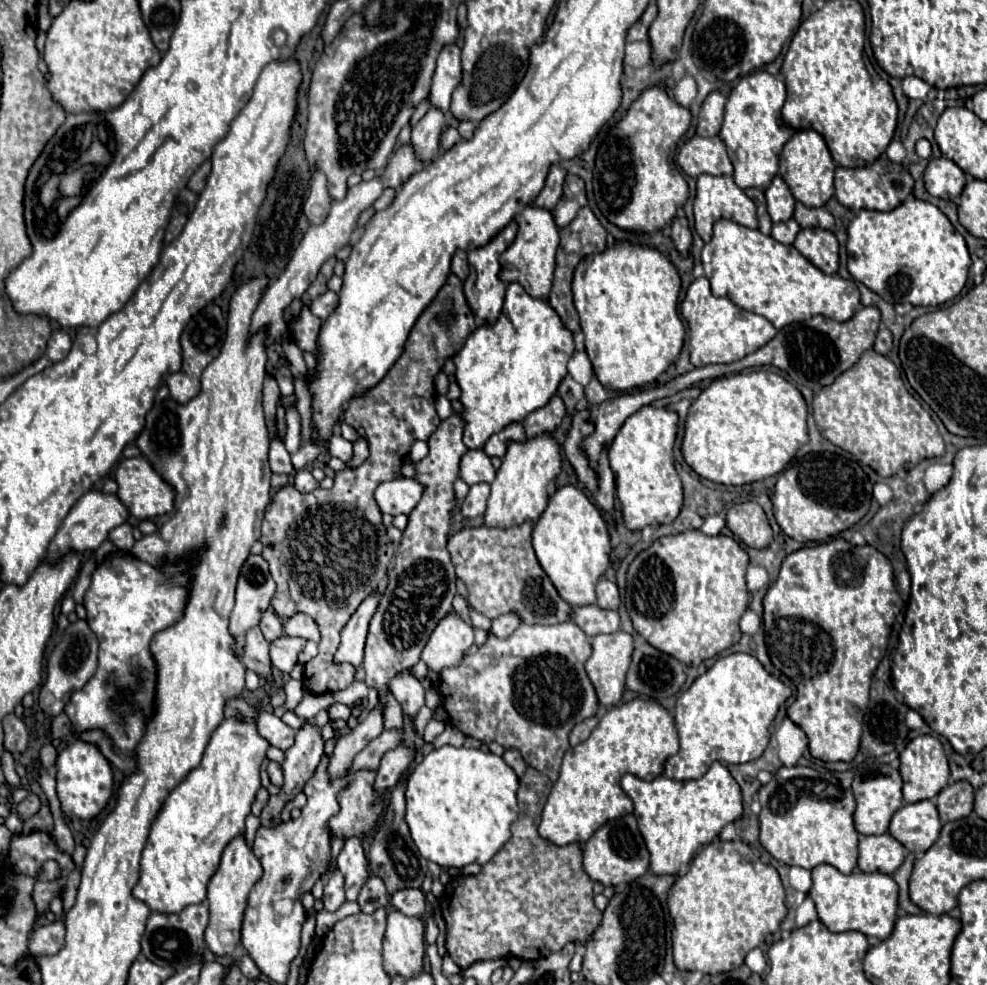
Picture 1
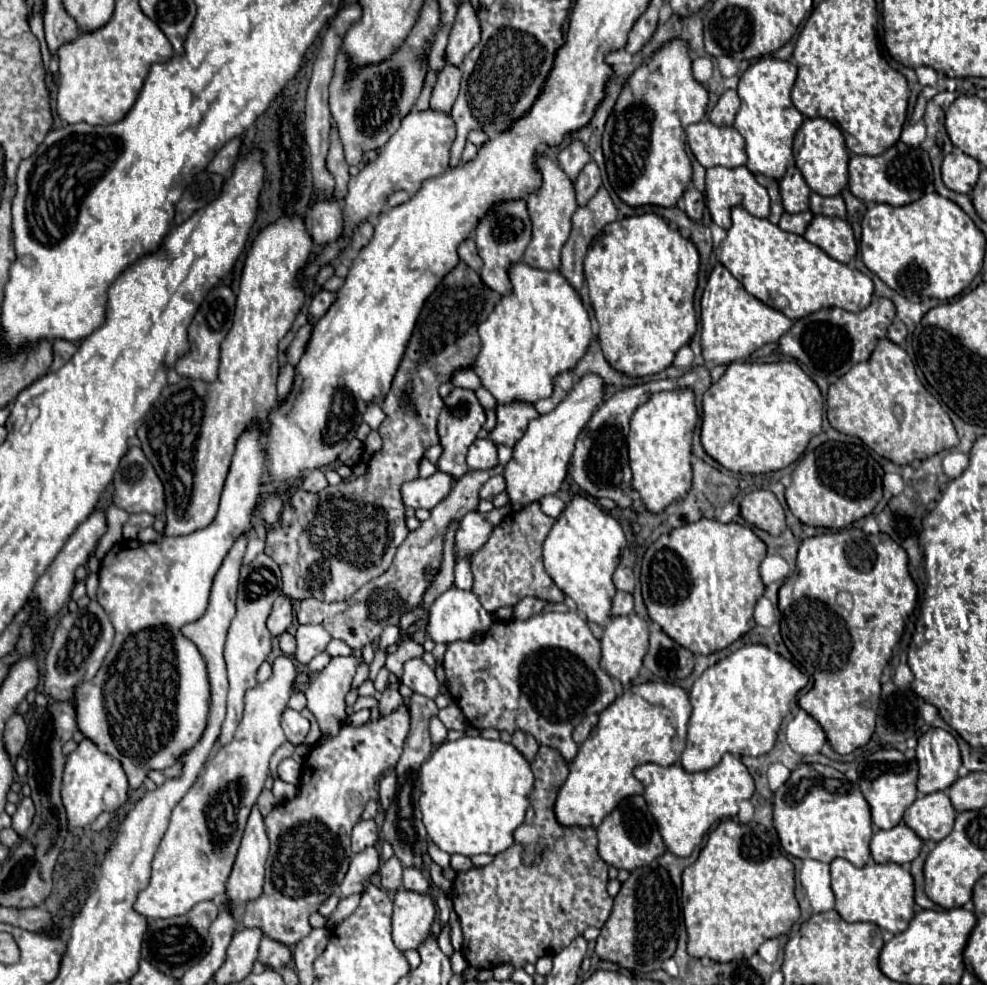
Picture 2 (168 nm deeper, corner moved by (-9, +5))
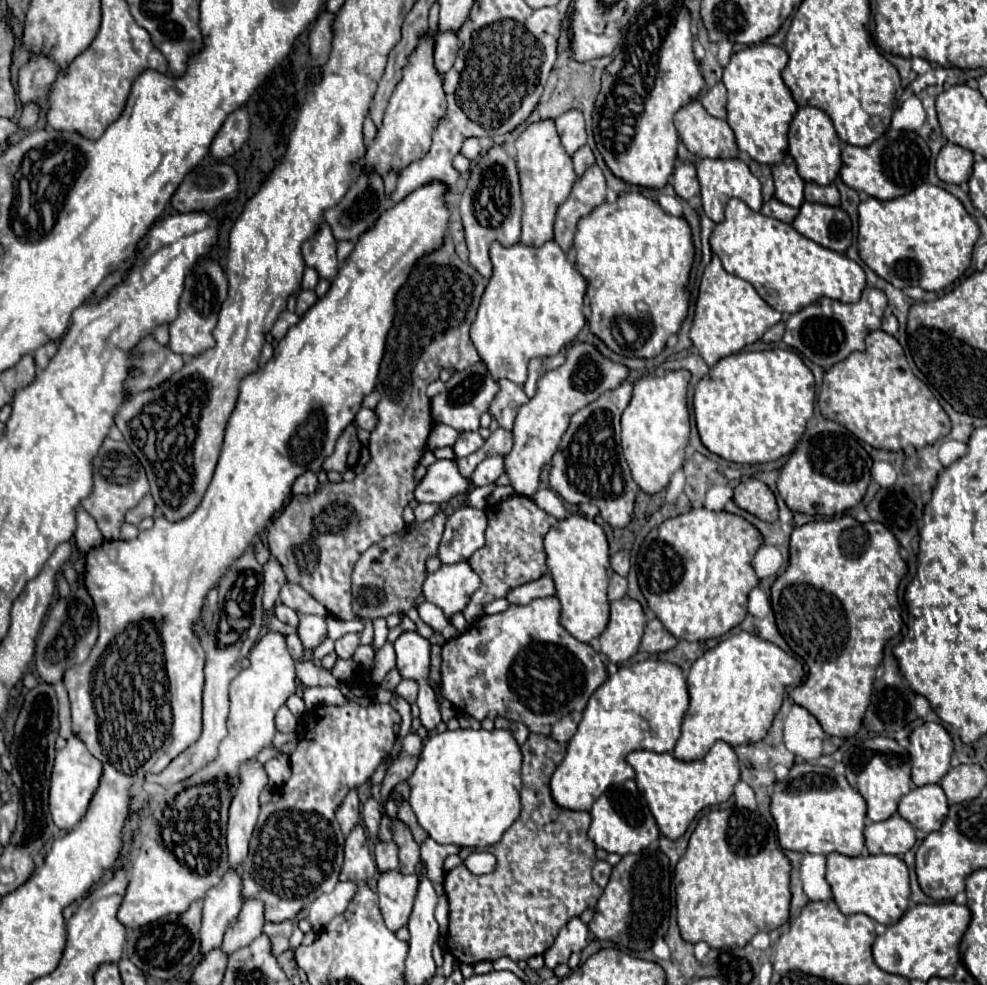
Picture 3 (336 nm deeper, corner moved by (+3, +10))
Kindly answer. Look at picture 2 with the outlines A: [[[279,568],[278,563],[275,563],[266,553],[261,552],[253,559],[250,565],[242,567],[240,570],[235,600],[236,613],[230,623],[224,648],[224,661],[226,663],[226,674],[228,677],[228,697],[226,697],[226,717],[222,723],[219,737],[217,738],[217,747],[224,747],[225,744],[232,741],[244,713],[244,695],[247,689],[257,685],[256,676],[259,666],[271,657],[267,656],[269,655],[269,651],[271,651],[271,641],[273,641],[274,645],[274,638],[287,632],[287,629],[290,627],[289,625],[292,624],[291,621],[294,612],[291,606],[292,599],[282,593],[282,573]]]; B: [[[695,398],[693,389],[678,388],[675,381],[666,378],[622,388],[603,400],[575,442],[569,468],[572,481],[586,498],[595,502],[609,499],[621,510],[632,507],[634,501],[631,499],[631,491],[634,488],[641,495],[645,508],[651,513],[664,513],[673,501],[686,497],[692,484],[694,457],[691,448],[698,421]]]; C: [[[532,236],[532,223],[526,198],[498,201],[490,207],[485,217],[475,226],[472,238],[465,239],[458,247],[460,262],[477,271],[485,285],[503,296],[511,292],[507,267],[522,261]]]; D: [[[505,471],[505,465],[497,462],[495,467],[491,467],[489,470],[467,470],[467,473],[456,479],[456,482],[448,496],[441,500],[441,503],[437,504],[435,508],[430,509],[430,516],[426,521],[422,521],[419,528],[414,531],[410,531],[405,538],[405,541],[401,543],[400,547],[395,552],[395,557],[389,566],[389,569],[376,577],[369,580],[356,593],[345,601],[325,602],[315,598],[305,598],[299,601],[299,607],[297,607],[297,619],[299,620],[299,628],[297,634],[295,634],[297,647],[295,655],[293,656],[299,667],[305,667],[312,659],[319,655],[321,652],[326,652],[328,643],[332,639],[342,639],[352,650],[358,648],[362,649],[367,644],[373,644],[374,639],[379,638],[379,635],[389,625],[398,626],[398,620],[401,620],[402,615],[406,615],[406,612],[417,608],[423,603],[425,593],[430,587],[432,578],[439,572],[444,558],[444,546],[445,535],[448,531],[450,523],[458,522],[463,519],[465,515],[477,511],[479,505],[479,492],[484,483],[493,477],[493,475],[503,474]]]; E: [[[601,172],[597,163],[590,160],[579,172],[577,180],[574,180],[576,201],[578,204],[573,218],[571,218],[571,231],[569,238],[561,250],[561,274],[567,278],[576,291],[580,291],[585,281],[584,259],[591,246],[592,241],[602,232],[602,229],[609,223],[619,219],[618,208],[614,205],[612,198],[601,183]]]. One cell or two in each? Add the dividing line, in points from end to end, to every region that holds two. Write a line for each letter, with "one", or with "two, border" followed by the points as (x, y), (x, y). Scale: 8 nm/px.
A: two, border (281, 593), (272, 602), (271, 610), (265, 622), (269, 632), (274, 637)
B: two, border (676, 386), (670, 390), (654, 392), (630, 416), (627, 455), (634, 487)
C: two, border (473, 237), (475, 248), (481, 259), (478, 271)
D: two, border (300, 624), (320, 624), (332, 638)
E: two, border (601, 185), (585, 204), (578, 206)

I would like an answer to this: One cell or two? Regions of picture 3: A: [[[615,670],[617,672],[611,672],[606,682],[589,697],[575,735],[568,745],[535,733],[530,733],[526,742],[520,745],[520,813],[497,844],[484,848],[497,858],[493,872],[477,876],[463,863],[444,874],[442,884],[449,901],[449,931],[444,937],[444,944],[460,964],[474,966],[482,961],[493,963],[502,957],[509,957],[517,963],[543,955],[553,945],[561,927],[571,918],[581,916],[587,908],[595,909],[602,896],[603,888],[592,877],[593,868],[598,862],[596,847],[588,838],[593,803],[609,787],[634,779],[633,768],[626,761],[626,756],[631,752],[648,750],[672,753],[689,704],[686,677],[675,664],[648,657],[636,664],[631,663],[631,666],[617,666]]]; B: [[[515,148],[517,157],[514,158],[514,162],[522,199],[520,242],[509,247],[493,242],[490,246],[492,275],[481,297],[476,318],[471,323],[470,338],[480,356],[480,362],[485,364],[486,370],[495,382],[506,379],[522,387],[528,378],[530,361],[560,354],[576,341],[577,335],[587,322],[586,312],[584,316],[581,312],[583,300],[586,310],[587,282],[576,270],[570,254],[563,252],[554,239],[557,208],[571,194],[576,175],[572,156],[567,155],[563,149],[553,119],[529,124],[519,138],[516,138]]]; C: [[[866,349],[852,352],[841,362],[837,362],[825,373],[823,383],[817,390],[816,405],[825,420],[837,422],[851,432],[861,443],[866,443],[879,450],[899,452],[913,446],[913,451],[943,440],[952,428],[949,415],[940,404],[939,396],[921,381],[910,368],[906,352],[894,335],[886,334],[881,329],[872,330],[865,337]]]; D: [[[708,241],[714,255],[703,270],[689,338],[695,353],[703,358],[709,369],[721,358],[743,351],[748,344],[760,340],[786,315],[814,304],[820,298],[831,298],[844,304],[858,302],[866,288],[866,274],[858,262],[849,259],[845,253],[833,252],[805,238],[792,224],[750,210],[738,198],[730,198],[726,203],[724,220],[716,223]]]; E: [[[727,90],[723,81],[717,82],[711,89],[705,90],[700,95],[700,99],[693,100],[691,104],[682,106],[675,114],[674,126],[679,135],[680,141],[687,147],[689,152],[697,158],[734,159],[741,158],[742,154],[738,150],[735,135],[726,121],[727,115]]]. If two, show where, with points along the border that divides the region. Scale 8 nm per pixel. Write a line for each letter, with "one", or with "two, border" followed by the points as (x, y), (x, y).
A: two, border (566, 745), (562, 759), (549, 778), (550, 796), (564, 809), (589, 812)
B: two, border (553, 239), (537, 246), (519, 243)
C: one
D: two, border (714, 255), (718, 257), (720, 263), (727, 271), (744, 279), (784, 316)
E: two, border (700, 99), (702, 107), (708, 113), (725, 119)

